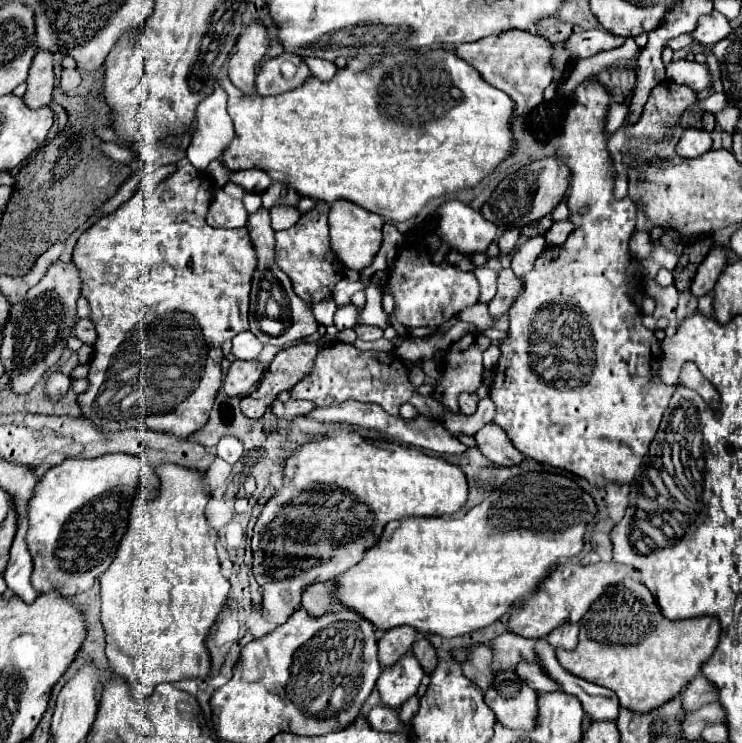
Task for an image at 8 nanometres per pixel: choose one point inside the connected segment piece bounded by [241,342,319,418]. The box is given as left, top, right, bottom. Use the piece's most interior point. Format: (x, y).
(291, 365)

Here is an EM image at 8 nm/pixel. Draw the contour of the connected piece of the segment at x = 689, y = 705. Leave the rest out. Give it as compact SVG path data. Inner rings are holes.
M697 676L689 682L685 692L681 692L683 708L685 712L695 712L705 704L711 704L719 698L719 690L713 682L709 682L705 676Z

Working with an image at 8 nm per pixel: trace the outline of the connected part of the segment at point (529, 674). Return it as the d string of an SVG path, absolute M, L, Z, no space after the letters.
M521 662L515 670L519 674L519 678L523 682L527 682L533 690L537 690L539 694L547 694L547 692L555 692L559 686L555 684L555 680L543 670L543 666L539 664L527 664L527 662Z

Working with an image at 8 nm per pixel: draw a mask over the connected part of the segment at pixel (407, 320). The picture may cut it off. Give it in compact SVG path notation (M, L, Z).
M401 250L399 256L395 258L393 266L389 268L389 280L385 284L385 290L389 290L395 296L395 312L391 314L391 326L397 330L399 336L403 338L425 338L435 334L441 328L441 322L447 322L455 312L473 306L479 296L479 284L473 276L473 272L463 272L447 262L441 262L435 266L431 262L429 254L415 252L415 250Z

